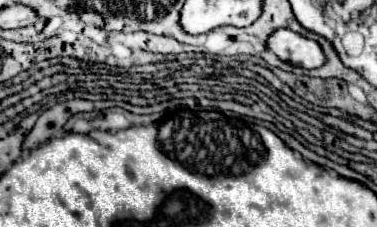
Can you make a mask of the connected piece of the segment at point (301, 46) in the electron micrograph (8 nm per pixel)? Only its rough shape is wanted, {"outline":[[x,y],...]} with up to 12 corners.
{"outline":[[278,29],[268,47],[282,61],[322,67],[326,55],[314,39]]}

